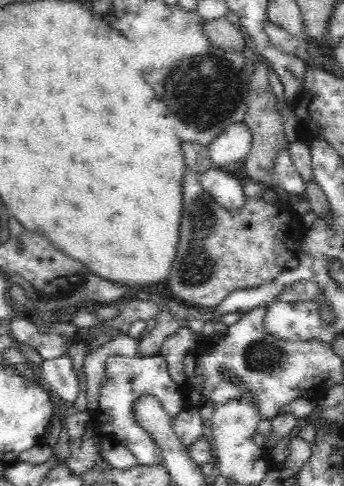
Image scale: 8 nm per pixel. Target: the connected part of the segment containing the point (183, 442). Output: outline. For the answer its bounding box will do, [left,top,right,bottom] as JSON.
[172,406,208,452]

